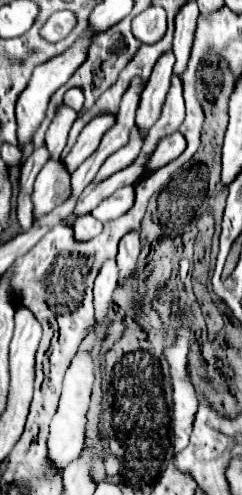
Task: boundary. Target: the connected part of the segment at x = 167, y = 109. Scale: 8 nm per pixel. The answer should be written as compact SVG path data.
M172 75L170 81L170 89L166 93L164 105L162 105L162 113L160 119L154 123L154 127L148 133L148 145L144 145L140 157L144 157L144 153L152 153L152 145L156 145L156 139L178 131L178 127L184 121L184 99L182 99L182 83L176 75Z

